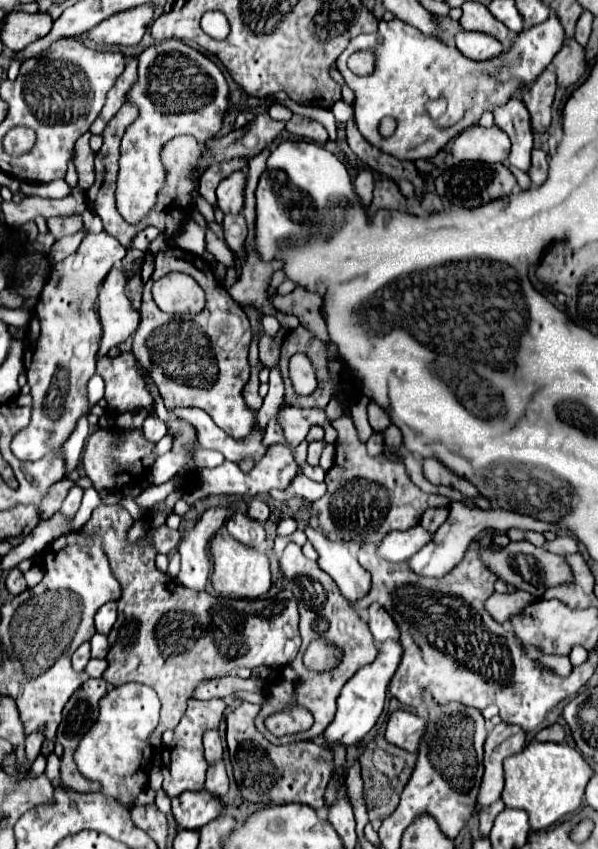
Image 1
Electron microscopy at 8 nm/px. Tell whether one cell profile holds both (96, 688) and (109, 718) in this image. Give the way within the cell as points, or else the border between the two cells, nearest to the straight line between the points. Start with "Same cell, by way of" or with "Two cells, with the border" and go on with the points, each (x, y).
Two cells, with the border (73, 755), (86, 732), (98, 721), (100, 702), (106, 697), (110, 687)

